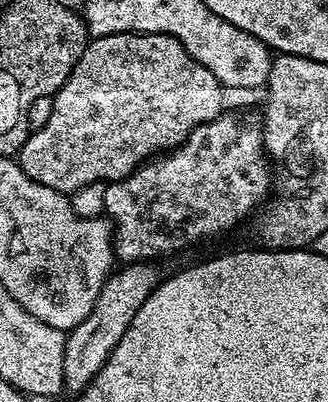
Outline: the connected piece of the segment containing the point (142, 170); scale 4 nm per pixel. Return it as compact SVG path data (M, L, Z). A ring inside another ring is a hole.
M227 110L216 120L197 126L182 144L140 164L125 179L107 184L103 211L113 225L116 257L124 265L143 261L159 262L162 256L183 252L202 240L211 240L237 227L263 199L262 204L268 199L270 167L272 165L263 145L263 118L258 111Z

